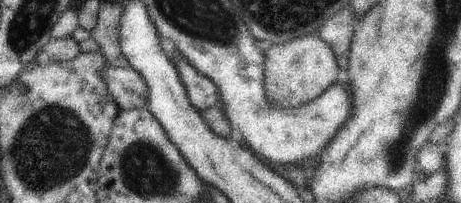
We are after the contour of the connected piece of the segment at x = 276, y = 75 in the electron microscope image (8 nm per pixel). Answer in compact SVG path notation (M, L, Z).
M315 34L274 44L265 52L264 91L266 101L277 110L299 108L322 95L330 85L340 80L341 69L330 46Z

